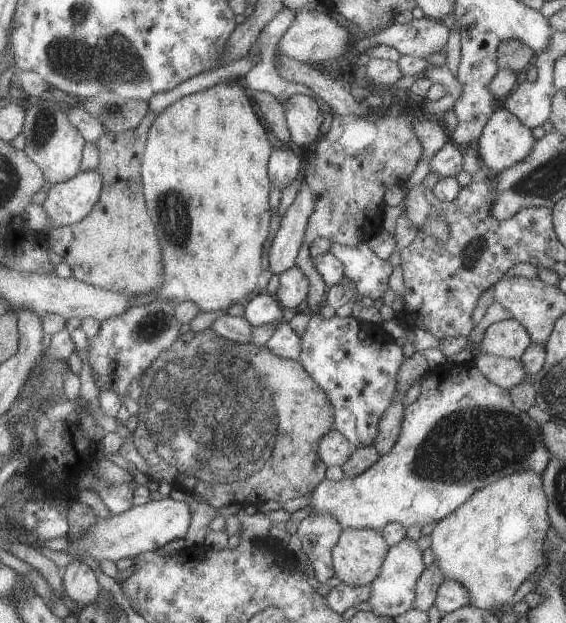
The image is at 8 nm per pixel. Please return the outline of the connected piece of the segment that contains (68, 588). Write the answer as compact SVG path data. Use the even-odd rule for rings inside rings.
M77 559L65 567L62 584L66 600L71 605L91 604L100 592L100 586L91 568Z

